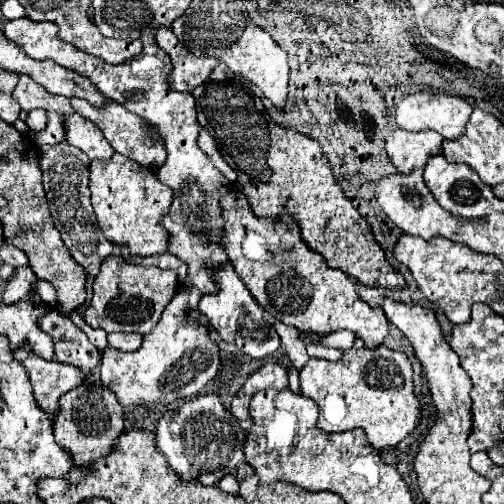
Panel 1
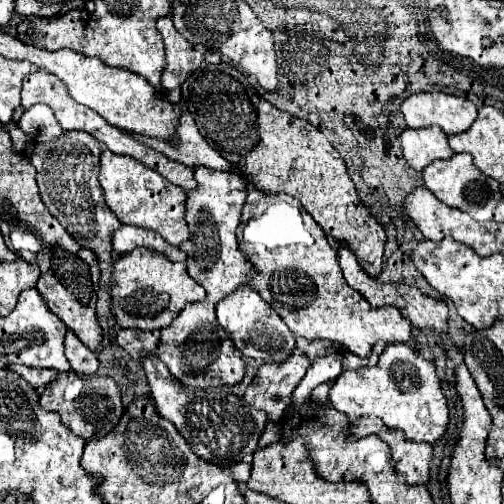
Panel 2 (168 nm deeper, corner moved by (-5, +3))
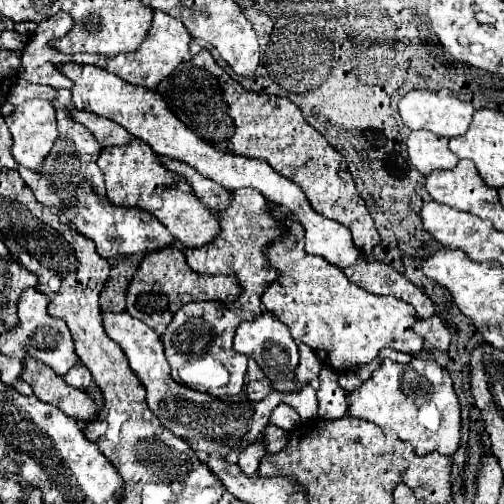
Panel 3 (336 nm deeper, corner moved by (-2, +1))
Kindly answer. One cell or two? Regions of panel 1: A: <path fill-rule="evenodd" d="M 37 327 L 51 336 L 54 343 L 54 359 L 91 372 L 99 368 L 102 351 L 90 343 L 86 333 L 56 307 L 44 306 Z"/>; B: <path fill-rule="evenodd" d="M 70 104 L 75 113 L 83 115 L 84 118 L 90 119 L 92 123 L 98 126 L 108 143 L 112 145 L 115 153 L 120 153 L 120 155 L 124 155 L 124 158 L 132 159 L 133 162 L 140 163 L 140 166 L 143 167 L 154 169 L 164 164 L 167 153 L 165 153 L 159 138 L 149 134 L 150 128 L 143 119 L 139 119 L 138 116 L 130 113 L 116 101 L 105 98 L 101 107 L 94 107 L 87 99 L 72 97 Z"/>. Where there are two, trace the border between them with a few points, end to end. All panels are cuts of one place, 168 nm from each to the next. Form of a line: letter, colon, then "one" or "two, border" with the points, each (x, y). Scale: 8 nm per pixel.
A: one
B: one

